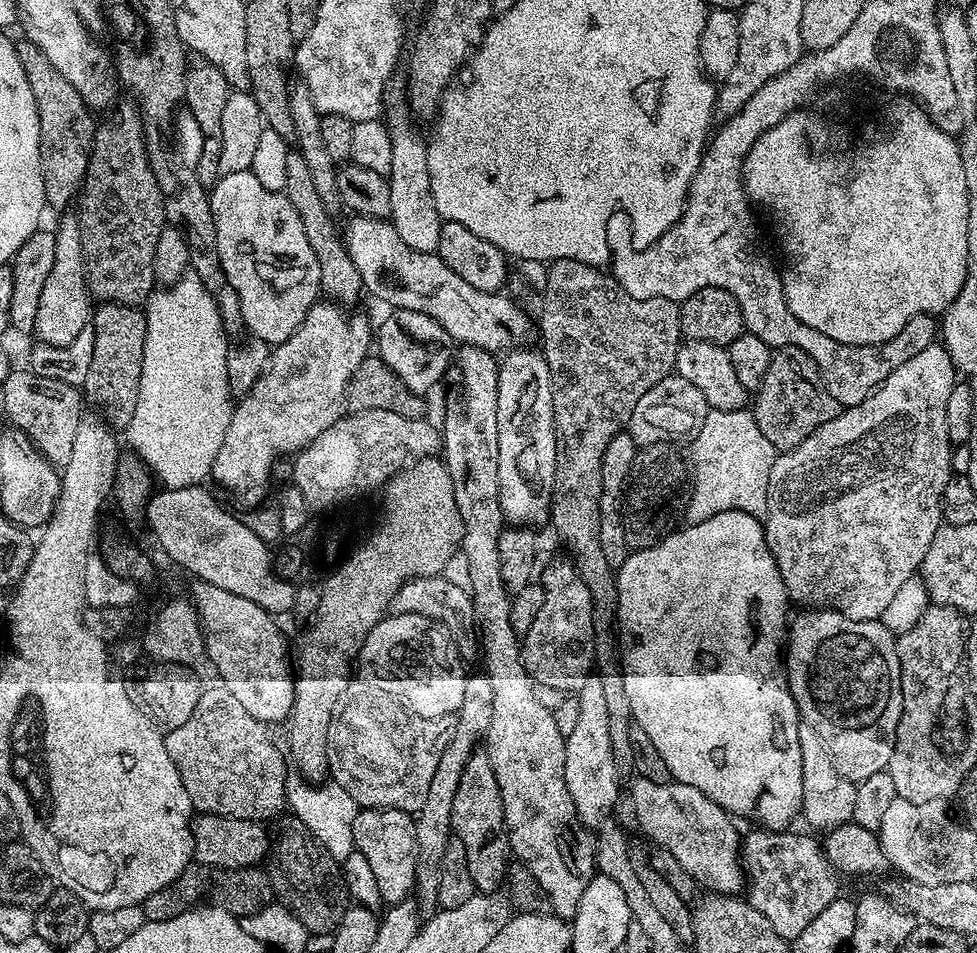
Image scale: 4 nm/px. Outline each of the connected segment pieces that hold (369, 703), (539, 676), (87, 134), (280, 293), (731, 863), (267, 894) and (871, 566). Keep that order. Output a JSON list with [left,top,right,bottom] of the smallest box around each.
[[328,678,453,814],[520,559,596,694],[16,38,93,209],[208,170,321,346],[632,776,746,896],[143,863,273,922],[763,342,958,620]]

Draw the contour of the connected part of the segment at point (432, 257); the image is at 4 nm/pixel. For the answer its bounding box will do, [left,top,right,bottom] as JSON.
[342,214,528,354]

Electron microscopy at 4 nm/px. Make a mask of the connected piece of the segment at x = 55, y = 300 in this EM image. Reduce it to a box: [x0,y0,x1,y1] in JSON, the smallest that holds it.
[32,215,90,346]

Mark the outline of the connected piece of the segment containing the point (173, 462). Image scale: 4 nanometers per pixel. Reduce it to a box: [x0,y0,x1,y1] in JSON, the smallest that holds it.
[125,274,234,489]

